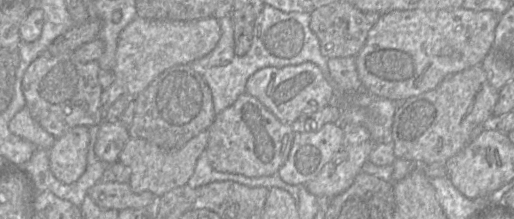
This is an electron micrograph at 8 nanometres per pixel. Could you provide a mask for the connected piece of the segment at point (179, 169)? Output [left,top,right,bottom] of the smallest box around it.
[119,130,208,196]

